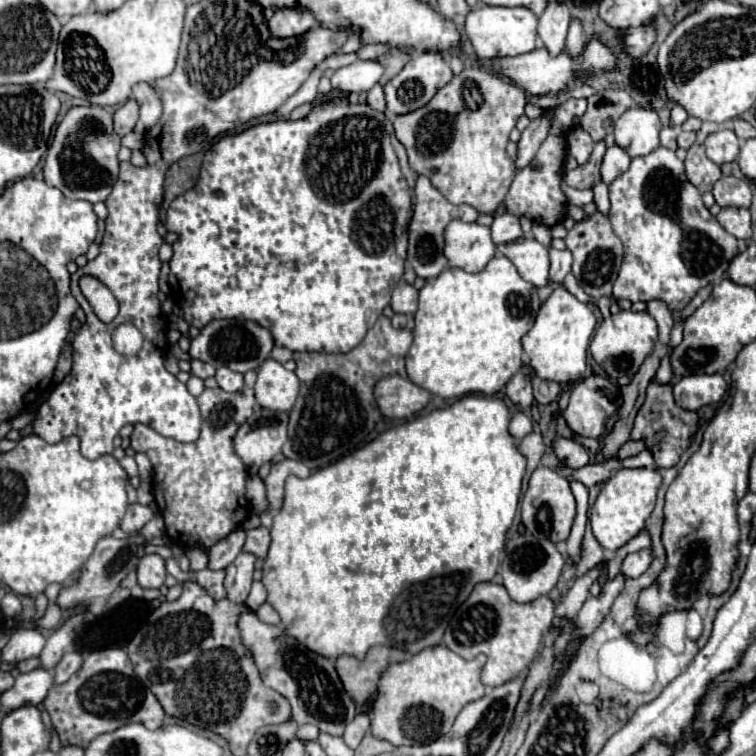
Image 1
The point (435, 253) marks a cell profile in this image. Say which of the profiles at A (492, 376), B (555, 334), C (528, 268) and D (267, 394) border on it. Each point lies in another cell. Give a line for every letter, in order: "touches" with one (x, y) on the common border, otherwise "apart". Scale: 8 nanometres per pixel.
A: touches (437, 275)
B: apart
C: apart
D: apart

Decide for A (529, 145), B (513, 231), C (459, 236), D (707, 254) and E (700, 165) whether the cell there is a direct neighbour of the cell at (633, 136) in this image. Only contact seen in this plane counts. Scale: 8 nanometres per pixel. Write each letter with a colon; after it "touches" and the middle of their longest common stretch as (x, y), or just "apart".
A: apart
B: apart
C: apart
D: touches (647, 153)
E: apart

